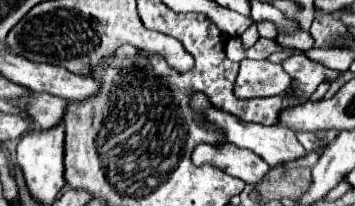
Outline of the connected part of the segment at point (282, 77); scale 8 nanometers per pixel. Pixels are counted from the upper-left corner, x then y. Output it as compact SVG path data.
M243 60L239 76L233 86L233 94L239 100L279 96L291 84L289 74L269 60Z

